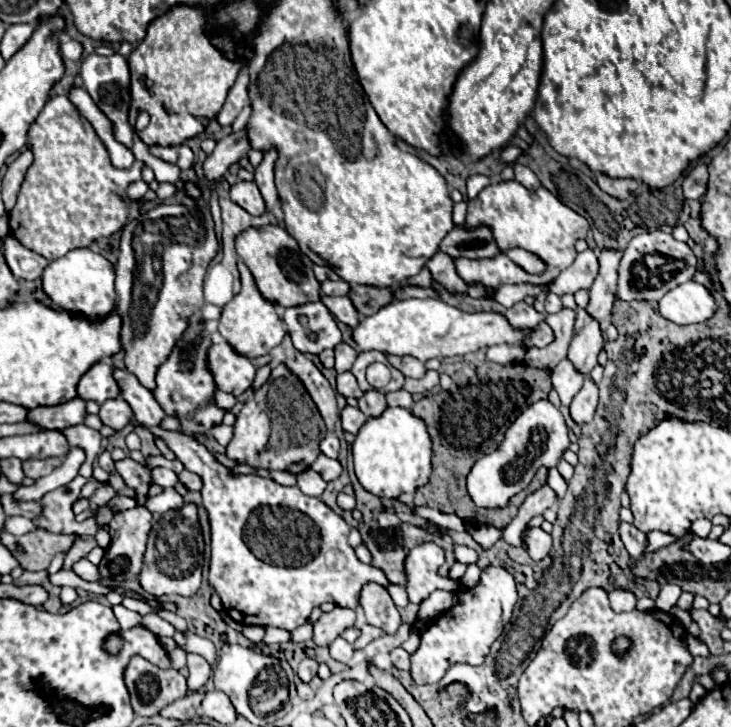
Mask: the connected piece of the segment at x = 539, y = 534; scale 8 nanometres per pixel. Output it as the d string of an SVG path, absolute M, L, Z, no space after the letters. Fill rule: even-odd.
M540 527L530 529L530 531L524 531L524 539L528 543L528 555L534 561L540 561L540 559L544 559L550 553L552 537L546 531L542 531Z

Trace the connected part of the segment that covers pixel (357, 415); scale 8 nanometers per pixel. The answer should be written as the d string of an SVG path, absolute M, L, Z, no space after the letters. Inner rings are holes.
M344 407L344 411L342 411L340 417L342 417L344 431L348 431L352 435L356 435L358 429L368 421L368 417L358 407Z

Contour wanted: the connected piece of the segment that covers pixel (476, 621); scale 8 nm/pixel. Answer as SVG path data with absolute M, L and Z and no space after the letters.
M486 567L482 571L480 583L472 589L458 589L458 597L460 601L452 609L448 609L424 629L422 643L410 657L412 677L418 685L438 683L454 663L480 665L490 653L492 643L502 635L504 625L512 619L514 607L518 603L514 577L504 567Z

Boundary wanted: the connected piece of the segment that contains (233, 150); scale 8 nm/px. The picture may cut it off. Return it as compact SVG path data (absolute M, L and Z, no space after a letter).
M246 131L230 133L222 141L218 141L216 149L202 163L202 175L204 175L204 179L208 183L222 179L224 173L228 171L228 167L232 163L236 163L242 157L246 157L248 149L250 149L250 145L248 145L248 139L246 139Z

